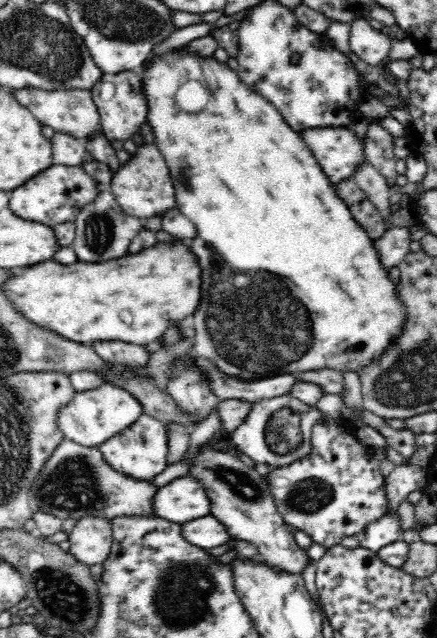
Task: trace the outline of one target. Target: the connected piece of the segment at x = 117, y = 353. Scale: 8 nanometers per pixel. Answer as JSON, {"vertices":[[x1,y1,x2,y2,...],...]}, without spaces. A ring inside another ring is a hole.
{"vertices":[[91,341,91,349,105,362,127,364,131,368,147,366,151,353,145,346,125,343,123,341]]}

